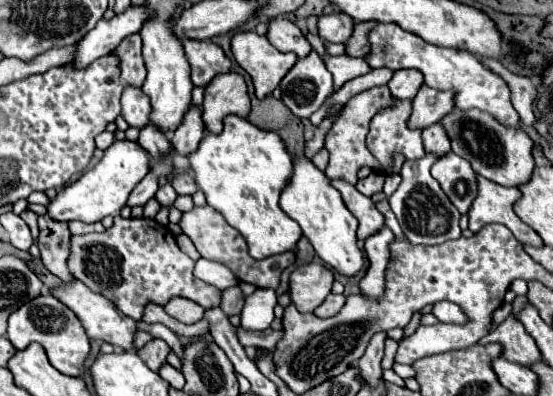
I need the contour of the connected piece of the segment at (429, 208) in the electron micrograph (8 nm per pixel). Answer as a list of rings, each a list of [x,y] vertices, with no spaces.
[[[427,154],[419,160],[407,160],[401,170],[401,184],[397,192],[389,198],[391,210],[395,212],[399,226],[405,234],[405,238],[411,244],[423,244],[423,246],[437,246],[445,240],[453,240],[461,236],[459,228],[459,210],[449,202],[449,198],[443,194],[437,180],[431,176],[431,166],[437,158]]]

